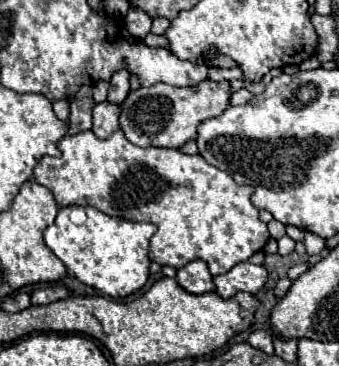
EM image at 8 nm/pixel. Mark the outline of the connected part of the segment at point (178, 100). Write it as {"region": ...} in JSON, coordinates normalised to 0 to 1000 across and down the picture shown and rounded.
{"region":[[[605,216],[558,238],[510,238],[463,227],[451,238],[410,238],[386,249],[357,287],[357,352],[369,374],[404,402],[540,402],[581,374],[581,352],[599,331],[646,320],[681,276],[687,243],[676,221]]]}

